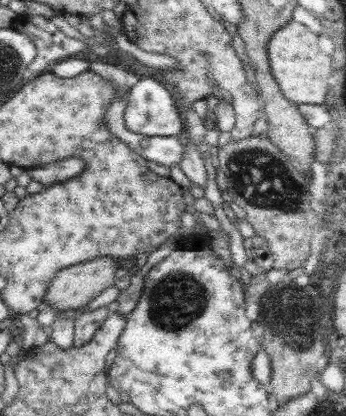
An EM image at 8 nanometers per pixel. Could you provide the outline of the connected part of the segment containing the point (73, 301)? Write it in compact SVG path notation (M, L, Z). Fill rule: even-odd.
M101 256L86 263L79 263L73 266L59 269L57 274L51 279L44 302L49 303L49 308L53 307L61 310L72 308L77 310L99 295L105 288L114 285L115 280L121 273L119 262L113 257Z

